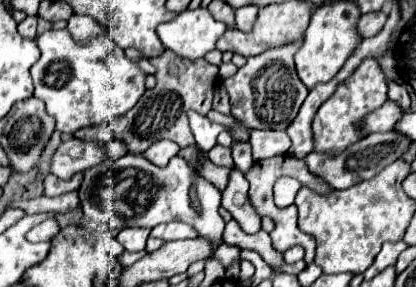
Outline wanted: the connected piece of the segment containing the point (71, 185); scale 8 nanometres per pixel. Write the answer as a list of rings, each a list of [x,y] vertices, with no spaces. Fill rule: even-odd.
[[[48,174],[44,178],[44,194],[46,196],[60,196],[60,194],[66,194],[66,192],[74,192],[80,188],[82,184],[82,174],[76,174],[72,180],[60,180],[58,176],[54,174]]]

